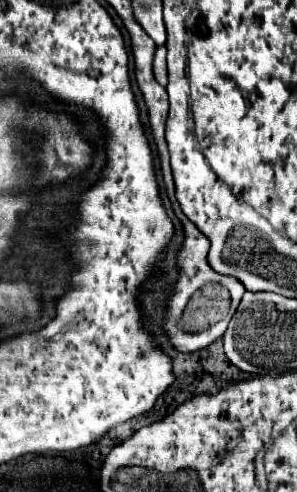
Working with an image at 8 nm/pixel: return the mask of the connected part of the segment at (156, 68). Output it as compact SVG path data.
M159 46L157 52L155 52L155 62L153 62L153 74L155 74L155 80L161 84L161 86L167 86L167 48L165 46Z

